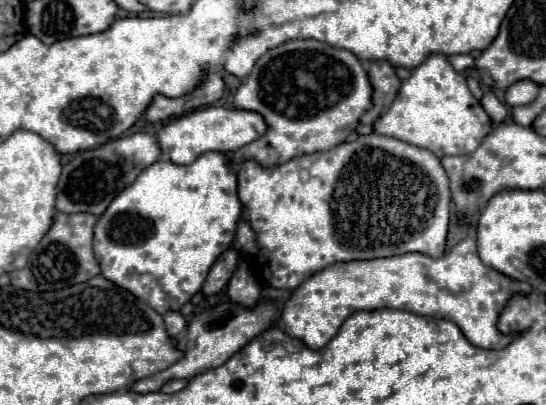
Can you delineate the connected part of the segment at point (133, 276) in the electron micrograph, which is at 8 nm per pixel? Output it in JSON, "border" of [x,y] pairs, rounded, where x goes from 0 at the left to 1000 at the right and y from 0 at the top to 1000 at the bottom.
{"border":[[[386,373],[342,412],[295,393],[269,412],[244,457],[225,467],[225,477],[214,481],[181,536],[170,615],[185,654],[185,679],[240,719],[251,738],[262,738],[295,778],[306,768],[328,768],[357,723],[368,719],[386,649],[394,649],[408,620],[427,610],[441,521],[445,506],[434,481],[434,432],[423,422],[423,398],[412,378]]]}

